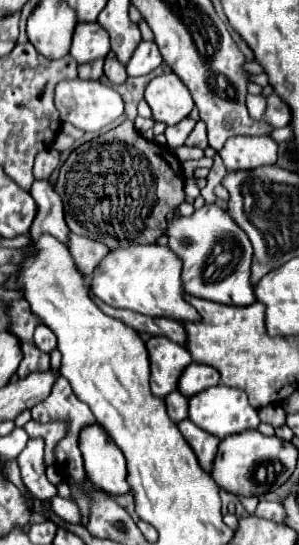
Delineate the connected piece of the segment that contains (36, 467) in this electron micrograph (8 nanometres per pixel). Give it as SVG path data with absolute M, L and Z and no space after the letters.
M29 439L27 447L17 457L21 467L21 477L25 487L41 501L47 501L57 495L57 487L51 485L45 477L45 443L43 439Z

